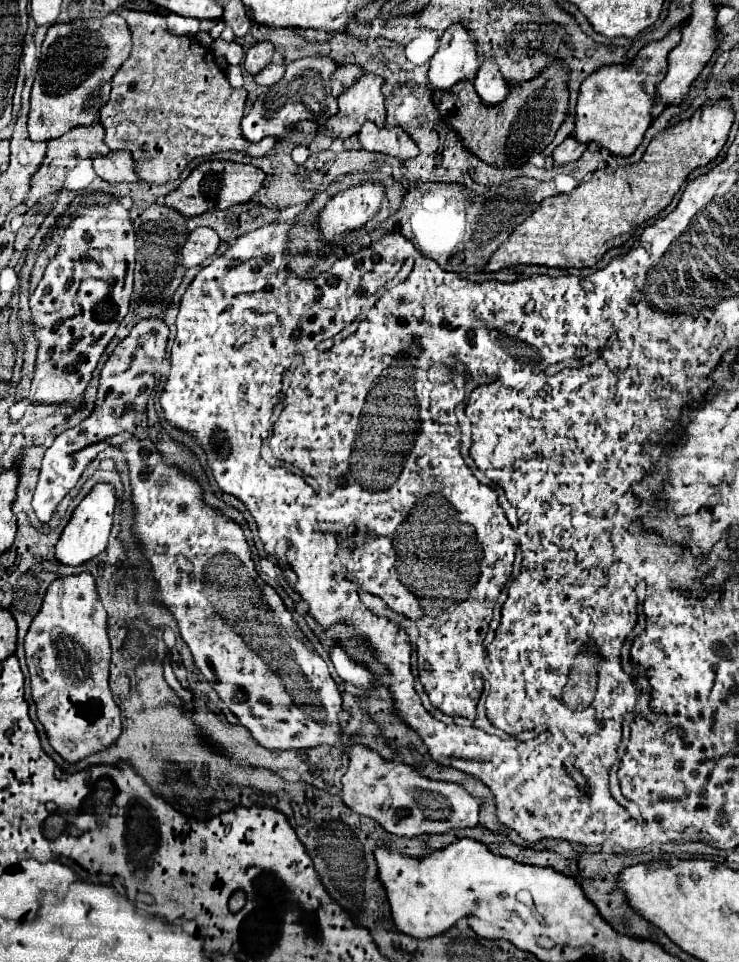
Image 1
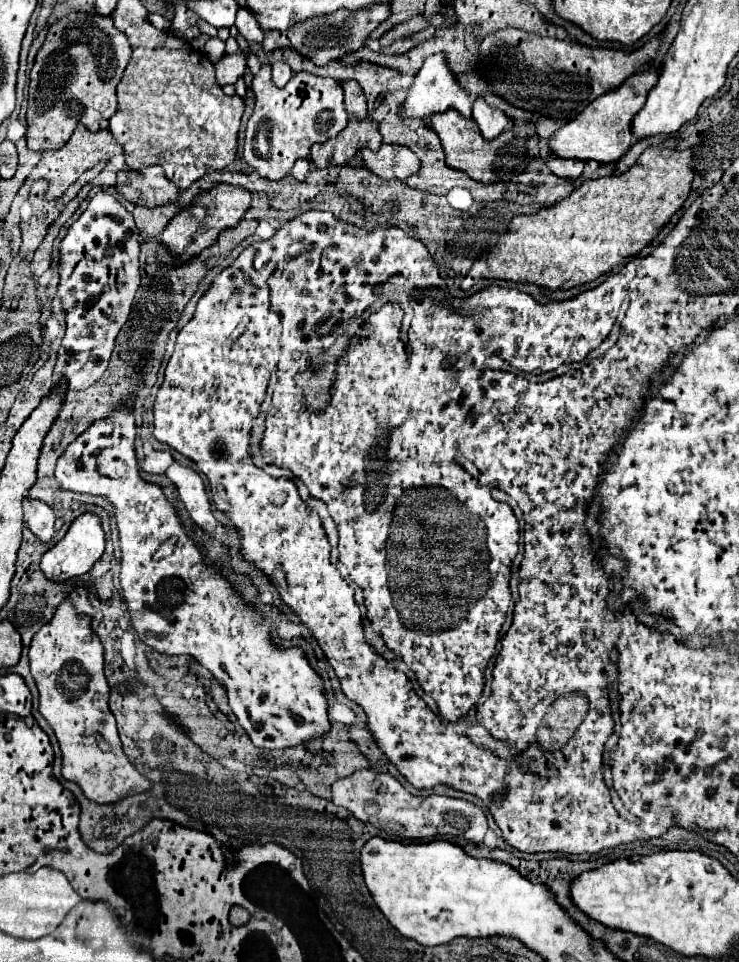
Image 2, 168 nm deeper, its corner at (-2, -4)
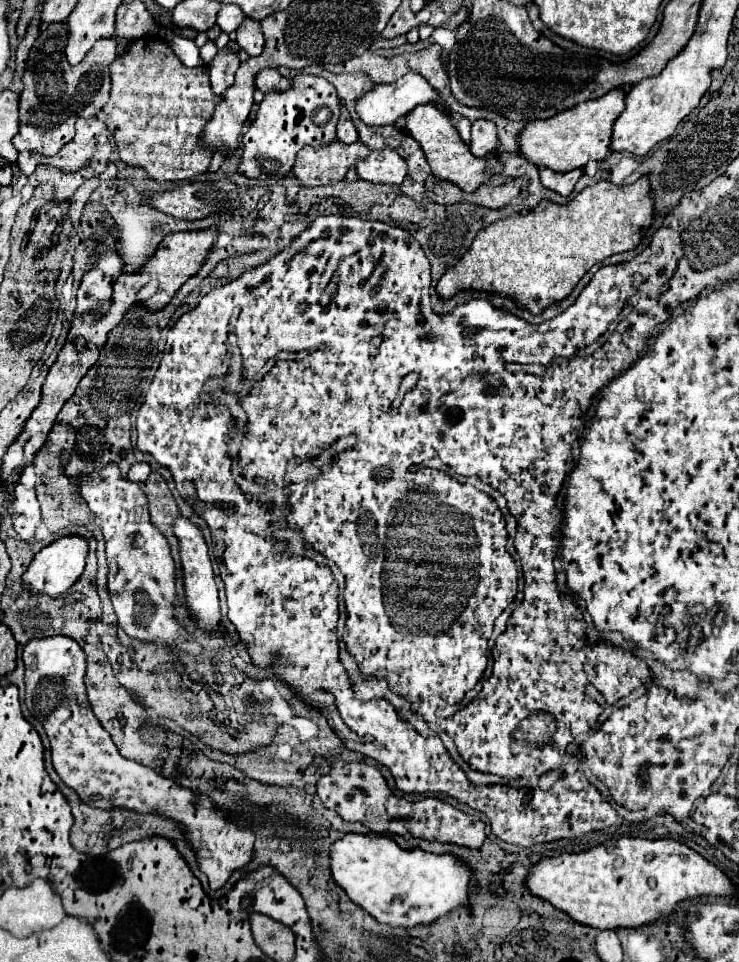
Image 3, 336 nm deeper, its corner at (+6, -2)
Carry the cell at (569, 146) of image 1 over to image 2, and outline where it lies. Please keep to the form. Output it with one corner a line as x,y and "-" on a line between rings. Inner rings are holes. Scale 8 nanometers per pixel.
552,157
548,161
548,167
554,175
562,177
562,179
578,179
584,171
584,163
580,159
558,159

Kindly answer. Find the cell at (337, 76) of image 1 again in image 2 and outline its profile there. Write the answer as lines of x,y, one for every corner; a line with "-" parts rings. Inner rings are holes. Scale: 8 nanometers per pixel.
356,81
344,83
344,105
350,117
358,117
358,119
366,119
366,97
360,89
360,85

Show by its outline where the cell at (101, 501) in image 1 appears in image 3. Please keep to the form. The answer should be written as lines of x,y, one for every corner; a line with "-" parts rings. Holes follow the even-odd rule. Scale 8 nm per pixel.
80,535
60,537
34,555
28,571
24,573
24,585
28,585
28,589
36,589
36,593
62,595
82,575
86,557
88,557
88,541
84,537

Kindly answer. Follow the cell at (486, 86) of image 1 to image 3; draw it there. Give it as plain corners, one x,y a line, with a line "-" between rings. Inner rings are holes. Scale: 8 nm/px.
476,119
472,123
472,139
470,139
470,151
476,157
484,157
486,153
494,151
498,143
496,125
488,119

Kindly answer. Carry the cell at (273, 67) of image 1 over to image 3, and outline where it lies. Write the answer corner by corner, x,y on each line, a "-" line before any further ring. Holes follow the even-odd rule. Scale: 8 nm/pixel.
262,69
258,75
256,75
256,87
262,91
262,93
268,93
272,89
288,89
292,85
290,79
282,77
276,69

